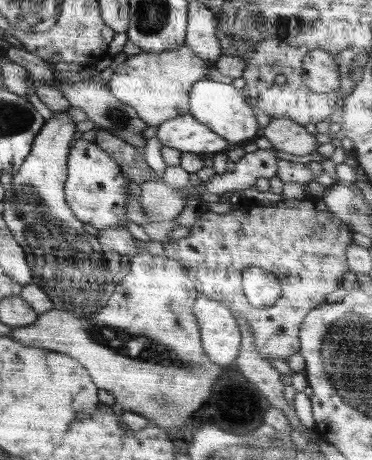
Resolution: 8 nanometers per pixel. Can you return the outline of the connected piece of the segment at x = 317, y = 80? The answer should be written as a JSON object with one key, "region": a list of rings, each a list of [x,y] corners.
{"region":[[[320,48],[308,52],[302,62],[302,82],[319,94],[335,92],[340,78],[333,56]]]}

